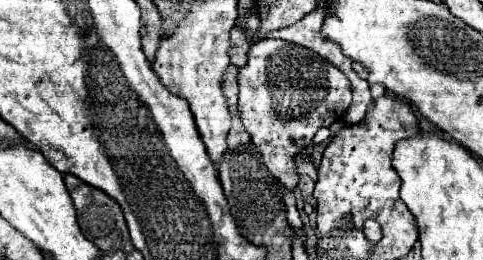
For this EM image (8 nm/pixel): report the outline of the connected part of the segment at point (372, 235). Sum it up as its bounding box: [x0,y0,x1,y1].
[362,218,382,244]

